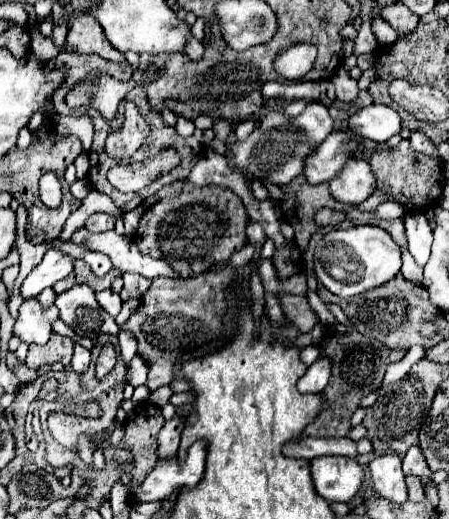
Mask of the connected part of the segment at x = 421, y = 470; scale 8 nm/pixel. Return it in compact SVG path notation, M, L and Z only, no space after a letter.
M410 447L406 457L402 459L404 475L418 475L418 477L430 477L430 469L426 465L426 459L418 447Z

